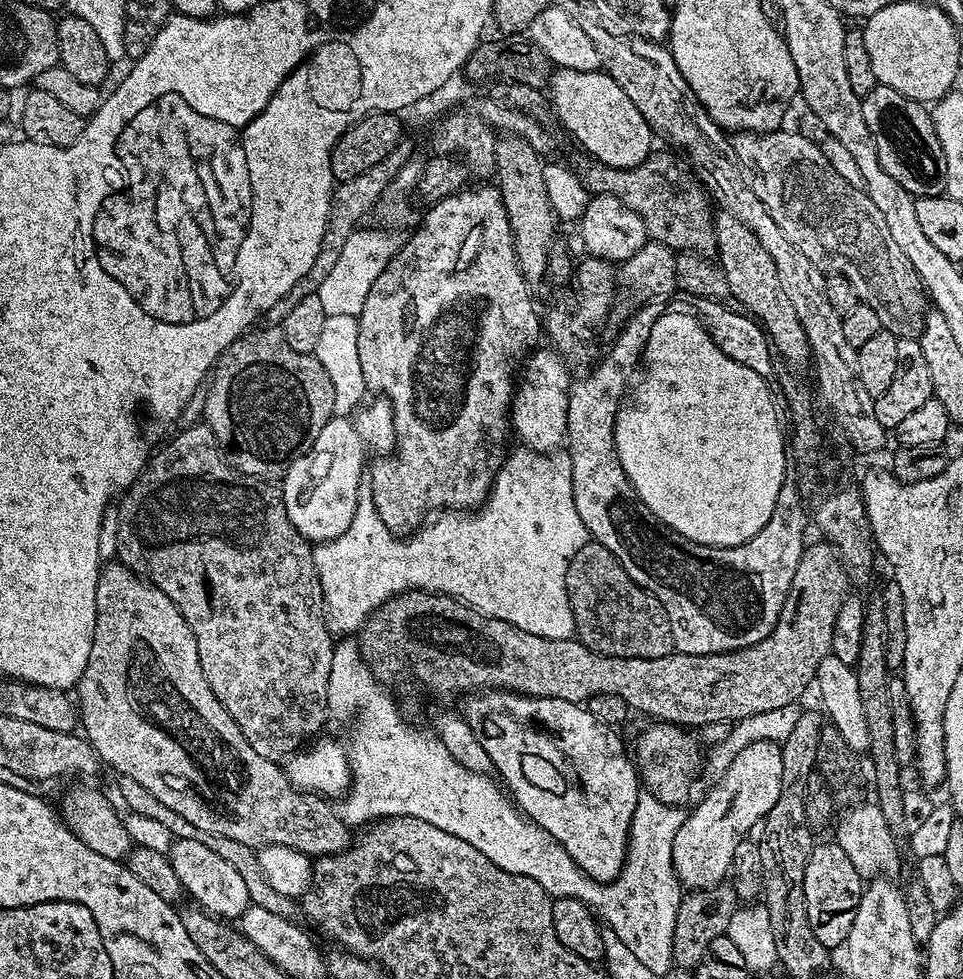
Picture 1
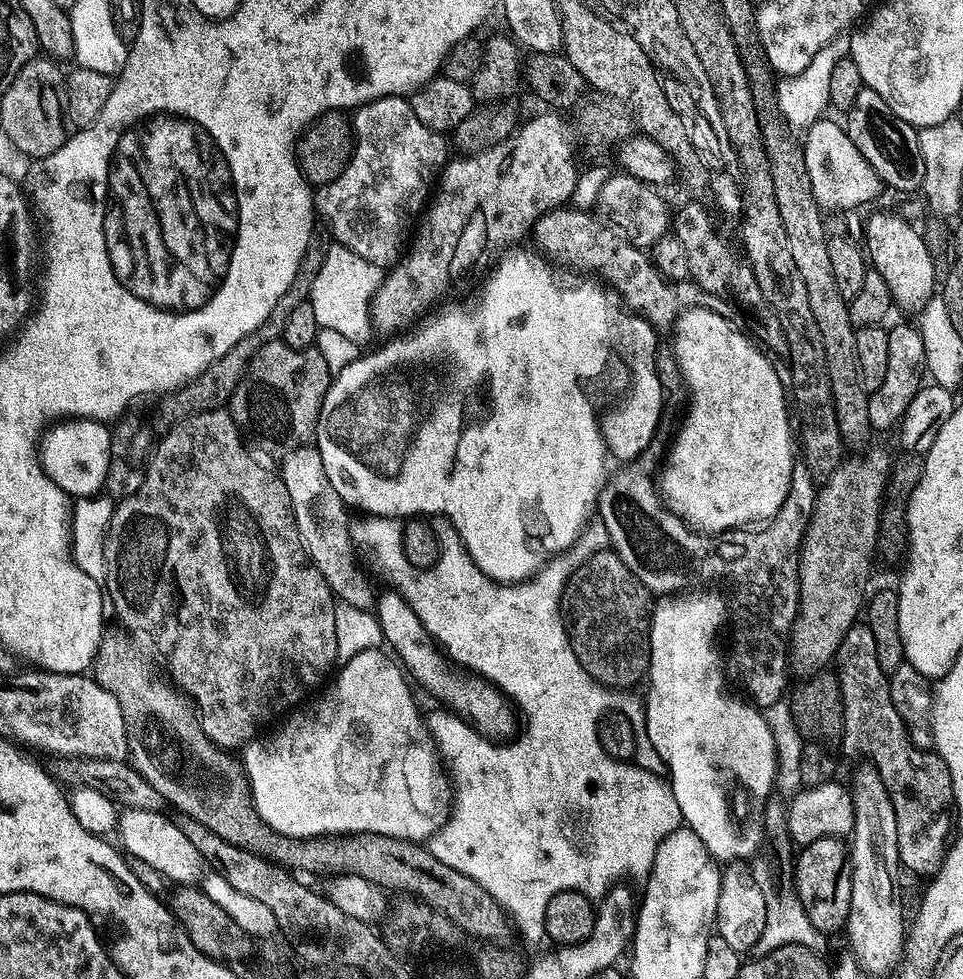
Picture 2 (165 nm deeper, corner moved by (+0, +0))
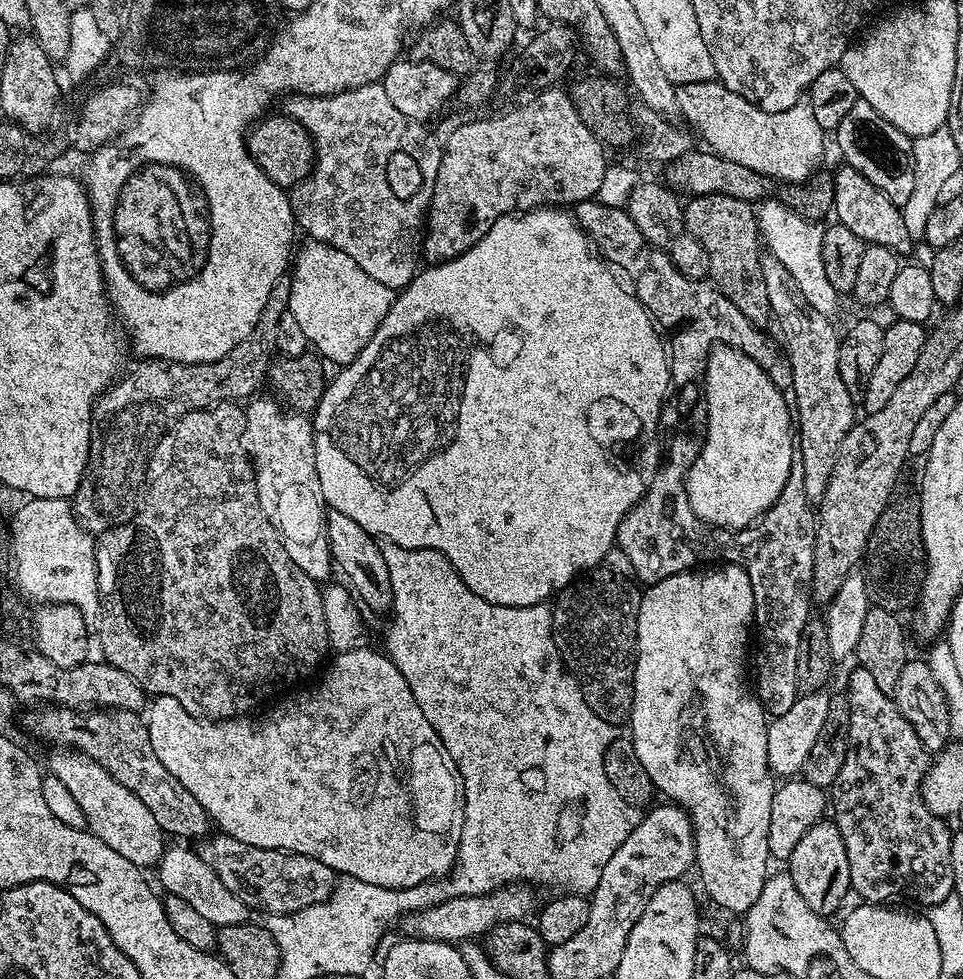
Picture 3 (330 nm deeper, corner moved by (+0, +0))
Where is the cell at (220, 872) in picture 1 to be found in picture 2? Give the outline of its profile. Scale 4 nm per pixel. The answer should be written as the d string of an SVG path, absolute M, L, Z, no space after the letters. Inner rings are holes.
M125 811L118 820L118 837L120 836L121 842L124 843L123 851L128 856L142 858L142 862L154 866L154 870L158 870L160 877L165 881L173 880L171 882L173 885L199 885L206 872L202 854L198 854L198 850L194 850L190 838L186 838L186 834L182 834L182 830L178 830L178 826L171 818L164 815L163 811Z

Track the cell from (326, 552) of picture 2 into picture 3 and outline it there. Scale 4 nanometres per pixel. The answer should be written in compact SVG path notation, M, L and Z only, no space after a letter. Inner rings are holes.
M271 395L259 396L249 399L244 408L244 442L256 473L258 502L290 554L290 562L311 580L327 581L334 565L326 534L326 505L318 482L316 429L313 421L304 417L307 415L281 406Z

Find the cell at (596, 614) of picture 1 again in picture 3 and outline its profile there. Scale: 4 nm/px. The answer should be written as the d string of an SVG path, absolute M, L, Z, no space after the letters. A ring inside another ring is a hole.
M597 566L576 577L572 583L567 584L555 597L552 608L552 635L556 637L556 649L560 651L560 657L564 660L564 667L568 669L579 680L579 684L584 690L586 702L594 714L598 714L610 726L616 726L629 719L632 715L632 703L634 702L634 670L636 669L636 627L638 626L638 610L640 609L640 598L642 592L635 588L624 576L619 576L616 572L611 572L608 566Z

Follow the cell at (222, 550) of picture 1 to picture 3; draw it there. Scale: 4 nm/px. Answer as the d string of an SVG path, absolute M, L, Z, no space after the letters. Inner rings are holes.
M236 402L217 404L202 412L187 412L168 429L167 440L160 444L159 451L150 461L146 487L134 518L109 532L99 533L95 541L97 593L100 596L98 632L100 648L104 651L103 659L130 674L130 678L138 681L145 693L178 698L191 716L199 716L202 720L231 720L234 716L243 716L259 709L263 700L271 701L275 692L283 693L287 684L299 685L303 676L310 675L316 667L319 669L330 652L321 585L302 574L302 570L290 562L290 554L286 554L284 543L258 502L256 473L244 442L245 426L244 408Z

